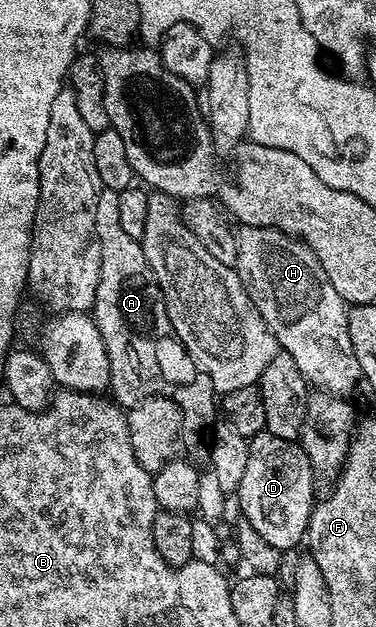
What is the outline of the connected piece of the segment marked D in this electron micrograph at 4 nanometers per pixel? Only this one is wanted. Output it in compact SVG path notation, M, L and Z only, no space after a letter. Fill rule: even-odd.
M267 432L250 438L246 456L246 472L238 491L243 521L254 524L269 544L282 552L292 550L305 541L312 515L312 465L304 449L296 442L282 440Z

